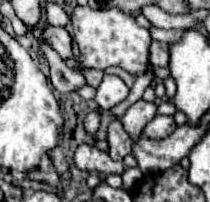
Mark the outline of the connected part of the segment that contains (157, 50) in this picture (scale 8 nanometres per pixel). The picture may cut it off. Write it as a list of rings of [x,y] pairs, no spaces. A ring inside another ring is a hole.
[[[153,40],[149,46],[149,64],[151,66],[167,66],[169,64],[169,52],[165,42]]]

